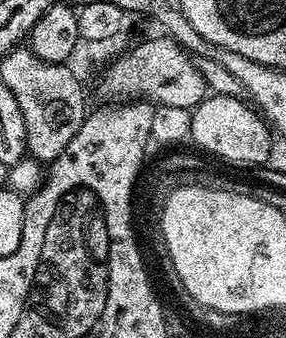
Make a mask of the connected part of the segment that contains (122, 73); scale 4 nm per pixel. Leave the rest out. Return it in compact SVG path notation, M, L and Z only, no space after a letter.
M142 38L141 43L135 42L123 54L114 58L101 72L101 95L105 101L125 101L130 97L145 101L156 106L175 106L176 108L190 110L197 107L207 98L206 83L203 74L194 63L194 56L189 54L173 39L149 40Z

